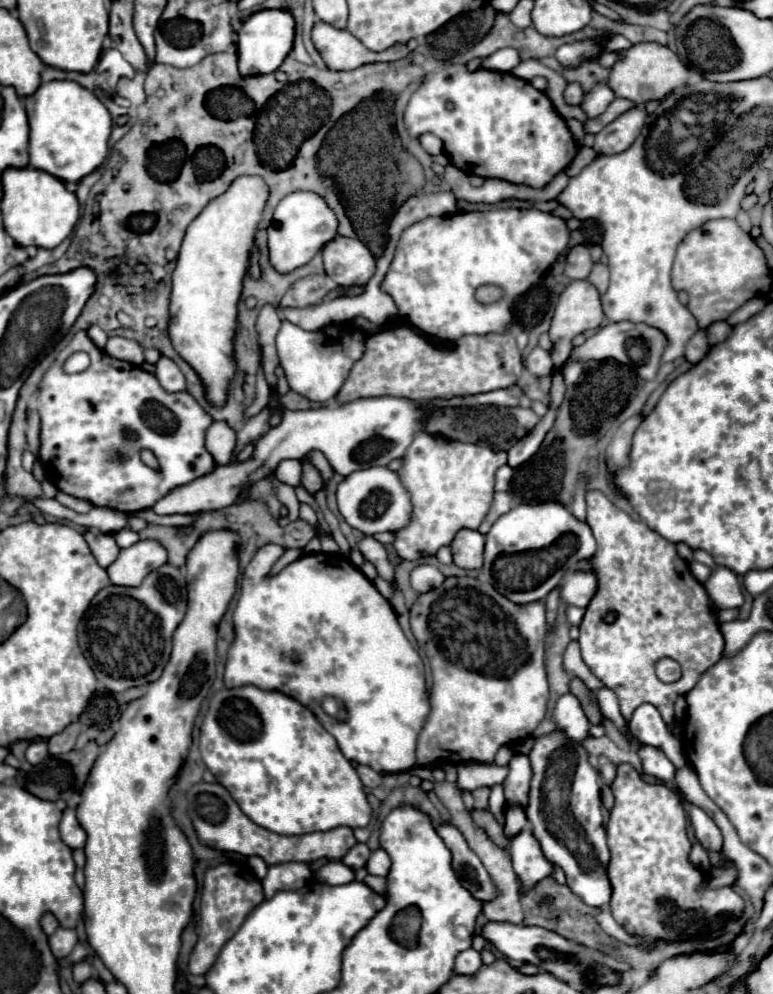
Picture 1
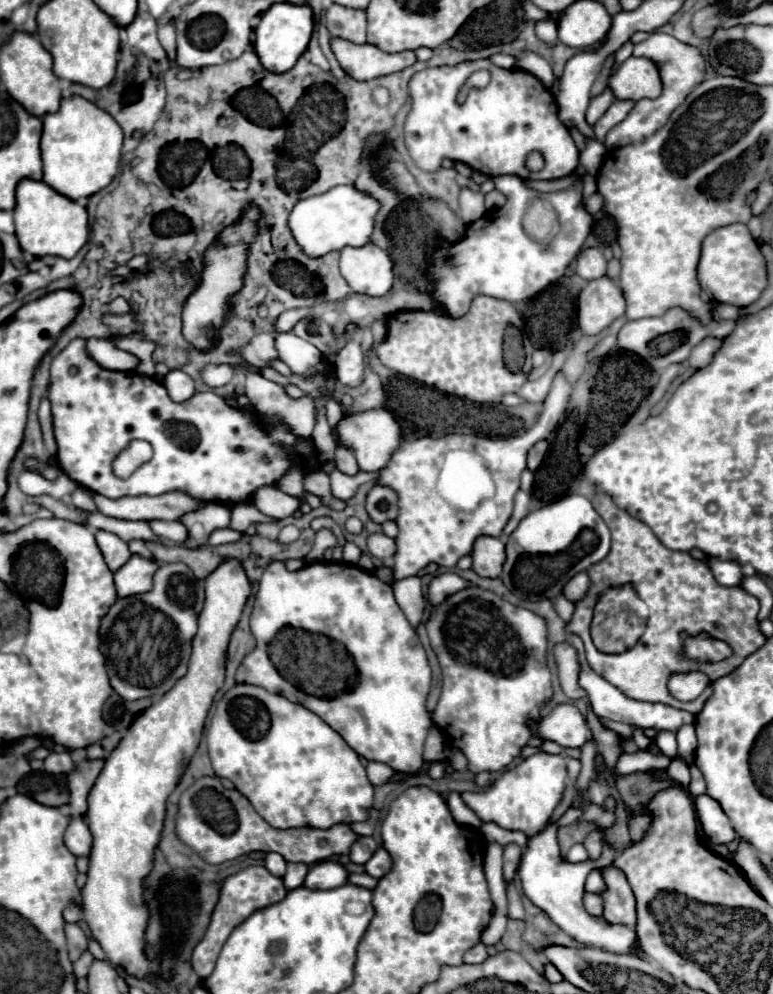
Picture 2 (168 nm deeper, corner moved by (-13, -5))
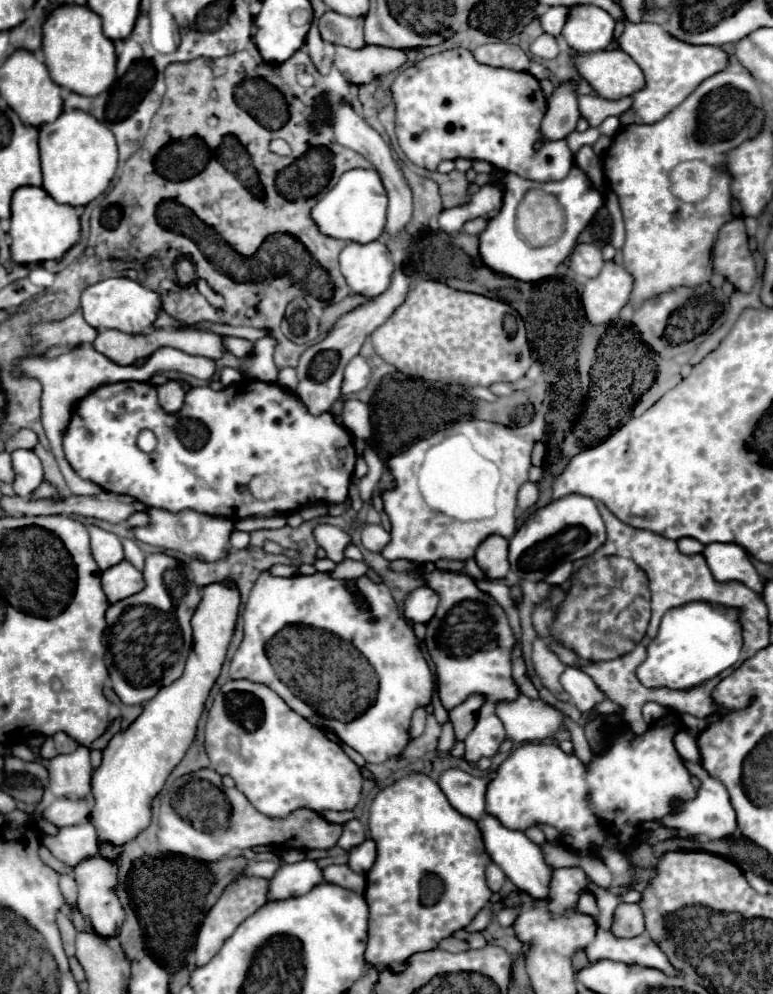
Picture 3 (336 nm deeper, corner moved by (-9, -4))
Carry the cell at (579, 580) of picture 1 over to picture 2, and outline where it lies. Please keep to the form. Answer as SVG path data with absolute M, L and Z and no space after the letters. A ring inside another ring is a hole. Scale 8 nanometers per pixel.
M579 572L575 574L575 578L571 578L567 582L567 586L563 586L563 596L571 602L575 600L581 600L589 590L589 578L587 578L587 572Z

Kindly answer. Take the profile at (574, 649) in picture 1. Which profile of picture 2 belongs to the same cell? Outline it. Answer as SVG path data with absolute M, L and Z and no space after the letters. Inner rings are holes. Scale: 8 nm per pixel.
M561 642L555 644L553 648L555 654L555 662L557 662L557 678L561 684L561 690L565 692L565 696L577 700L577 698L585 698L583 690L579 690L577 678L579 678L579 664L577 664L577 652L569 642Z

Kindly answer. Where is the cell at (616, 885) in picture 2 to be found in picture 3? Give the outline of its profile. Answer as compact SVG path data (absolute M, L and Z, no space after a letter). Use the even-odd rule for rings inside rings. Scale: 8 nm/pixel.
M619 903L613 913L611 931L617 937L635 937L645 931L643 913L637 903Z

